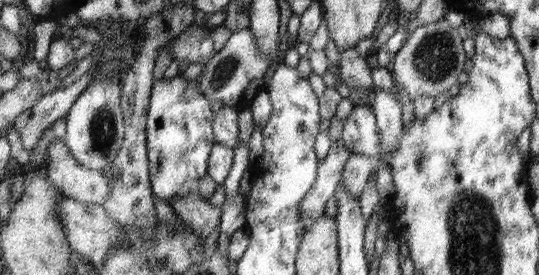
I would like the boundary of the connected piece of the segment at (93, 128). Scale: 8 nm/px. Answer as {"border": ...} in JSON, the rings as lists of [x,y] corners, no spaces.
{"border":[[[106,78],[92,83],[82,91],[77,102],[70,107],[66,118],[64,143],[81,166],[100,171],[110,166],[124,143],[125,117],[121,108],[121,83],[118,78]]]}

